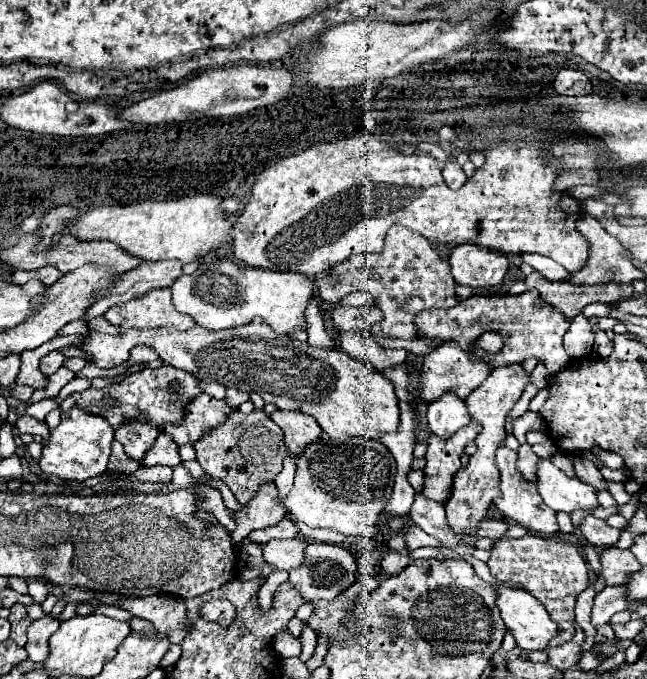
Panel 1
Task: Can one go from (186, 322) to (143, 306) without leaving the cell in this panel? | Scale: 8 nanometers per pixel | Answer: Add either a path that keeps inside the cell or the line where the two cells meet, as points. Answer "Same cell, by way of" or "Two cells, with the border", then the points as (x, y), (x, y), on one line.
Same cell, by way of (147, 314)

